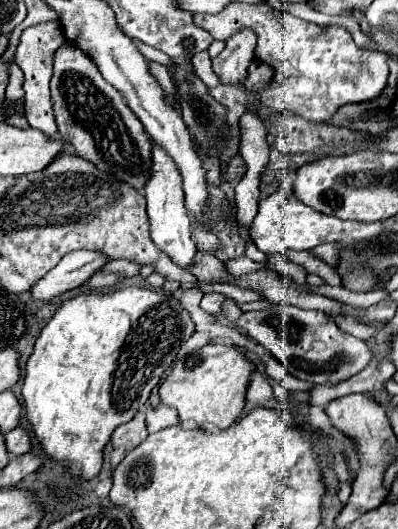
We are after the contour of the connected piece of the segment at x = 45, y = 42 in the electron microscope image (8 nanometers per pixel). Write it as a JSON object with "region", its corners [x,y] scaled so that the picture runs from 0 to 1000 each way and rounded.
{"region":[[[111,42],[111,45],[90,45],[90,49],[65,53],[50,68],[50,83],[45,83],[45,95],[40,95],[40,117],[60,136],[70,231],[75,231],[80,242],[95,242],[101,250],[116,250],[116,257],[141,257],[141,231],[136,231],[136,219],[131,219],[121,155],[126,155],[126,144],[131,144],[131,102],[156,83],[161,83],[156,49],[146,42]]]}

